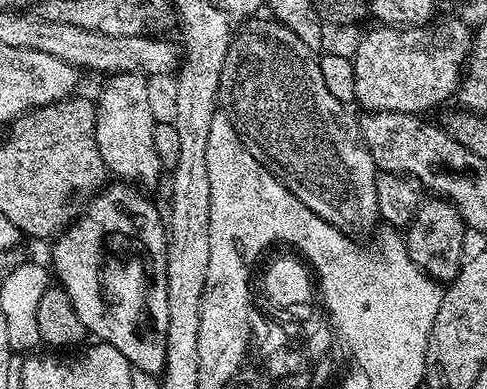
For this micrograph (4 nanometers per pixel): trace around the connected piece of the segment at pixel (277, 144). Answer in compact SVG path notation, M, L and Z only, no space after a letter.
M251 19L241 26L235 32L234 42L230 44L230 50L226 56L226 62L222 68L220 75L220 83L218 91L220 94L221 104L224 106L225 112L230 118L230 122L234 124L234 129L241 137L242 142L246 145L246 150L255 157L270 173L279 181L288 191L292 191L292 195L296 195L296 199L300 199L300 203L304 203L304 207L308 207L308 211L312 211L328 222L332 227L336 227L341 233L347 235L355 235L354 233L370 233L374 229L374 224L379 224L378 204L376 203L376 179L380 170L374 164L373 157L366 149L365 145L360 143L359 134L356 132L355 126L350 126L350 117L346 114L347 106L341 101L337 101L335 97L328 92L328 86L324 83L324 79L320 76L320 67L318 66L318 57L303 43L299 37L292 31L288 31L288 27L284 27L273 19L267 21L258 21L259 19Z

